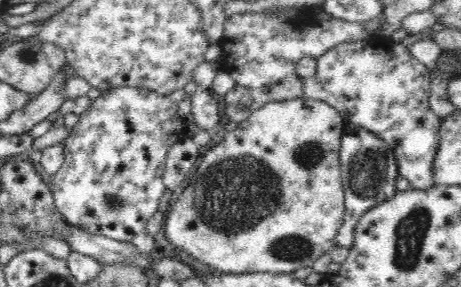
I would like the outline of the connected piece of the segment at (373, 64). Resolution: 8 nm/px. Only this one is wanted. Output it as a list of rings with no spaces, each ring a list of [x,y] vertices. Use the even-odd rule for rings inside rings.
[[[372,35],[368,40],[341,43],[329,51],[323,53],[316,58],[317,69],[316,74],[310,78],[303,79],[303,93],[306,98],[316,99],[325,103],[328,103],[331,107],[334,107],[341,117],[347,123],[357,124],[364,127],[367,131],[373,132],[377,137],[380,137],[385,143],[393,150],[396,162],[398,165],[399,176],[409,180],[410,188],[421,189],[423,191],[429,191],[429,187],[435,186],[433,178],[433,161],[439,147],[438,133],[440,130],[440,119],[436,113],[433,113],[430,108],[429,95],[431,95],[431,70],[429,70],[423,63],[419,62],[414,56],[411,55],[410,47],[401,44],[394,43],[390,38],[382,36]]]

